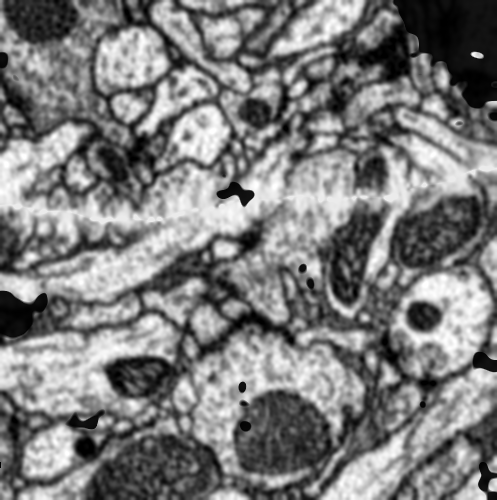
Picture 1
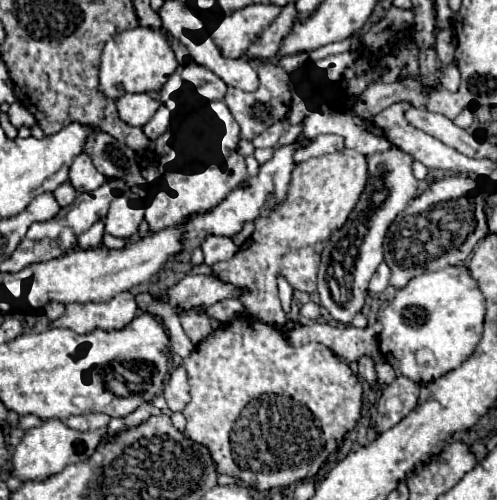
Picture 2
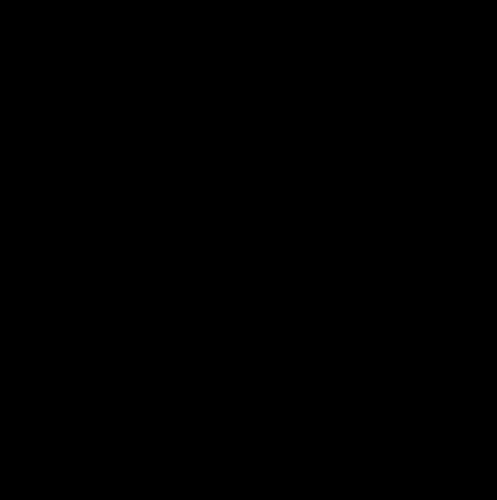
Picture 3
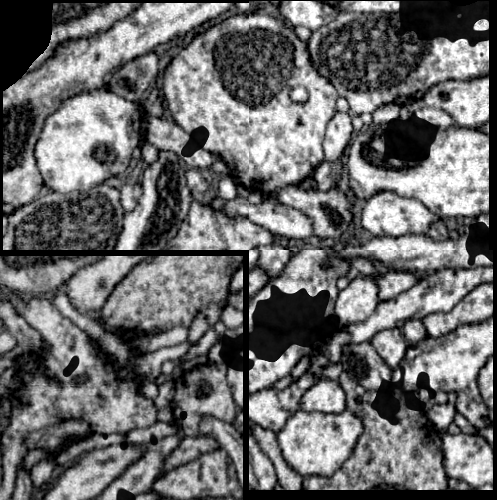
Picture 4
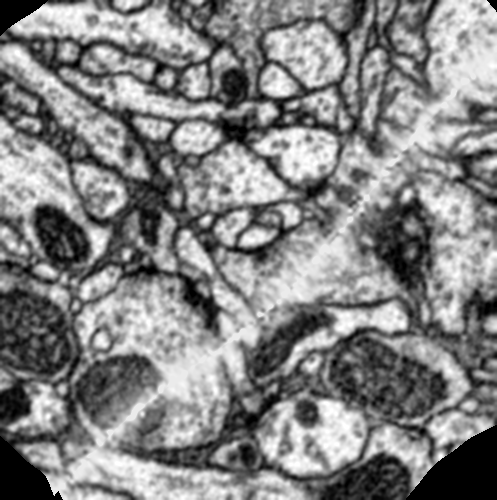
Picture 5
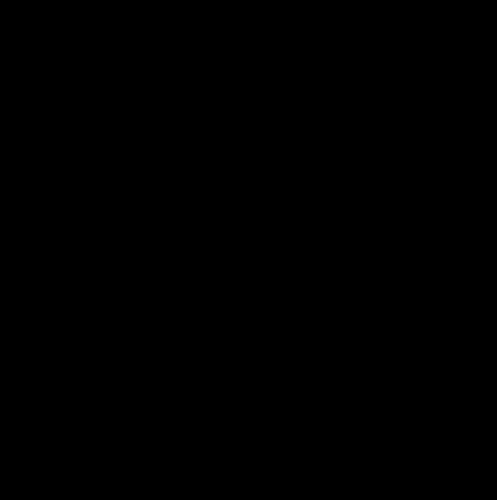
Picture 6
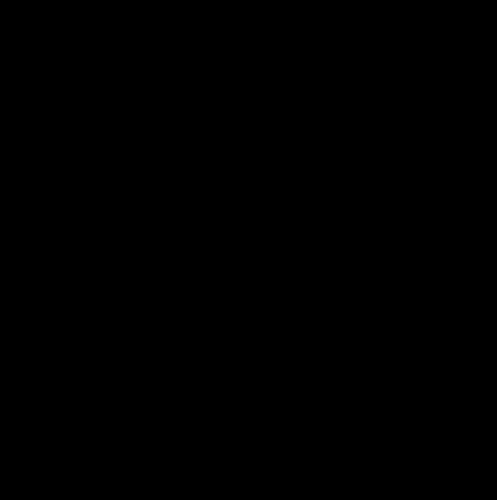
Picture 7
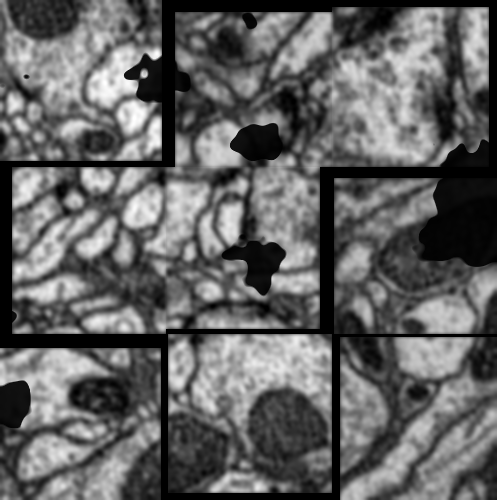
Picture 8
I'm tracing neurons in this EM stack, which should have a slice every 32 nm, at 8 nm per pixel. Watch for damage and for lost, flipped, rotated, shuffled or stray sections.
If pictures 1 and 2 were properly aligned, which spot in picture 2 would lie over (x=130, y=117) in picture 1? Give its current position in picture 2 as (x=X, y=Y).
(x=137, y=117)

